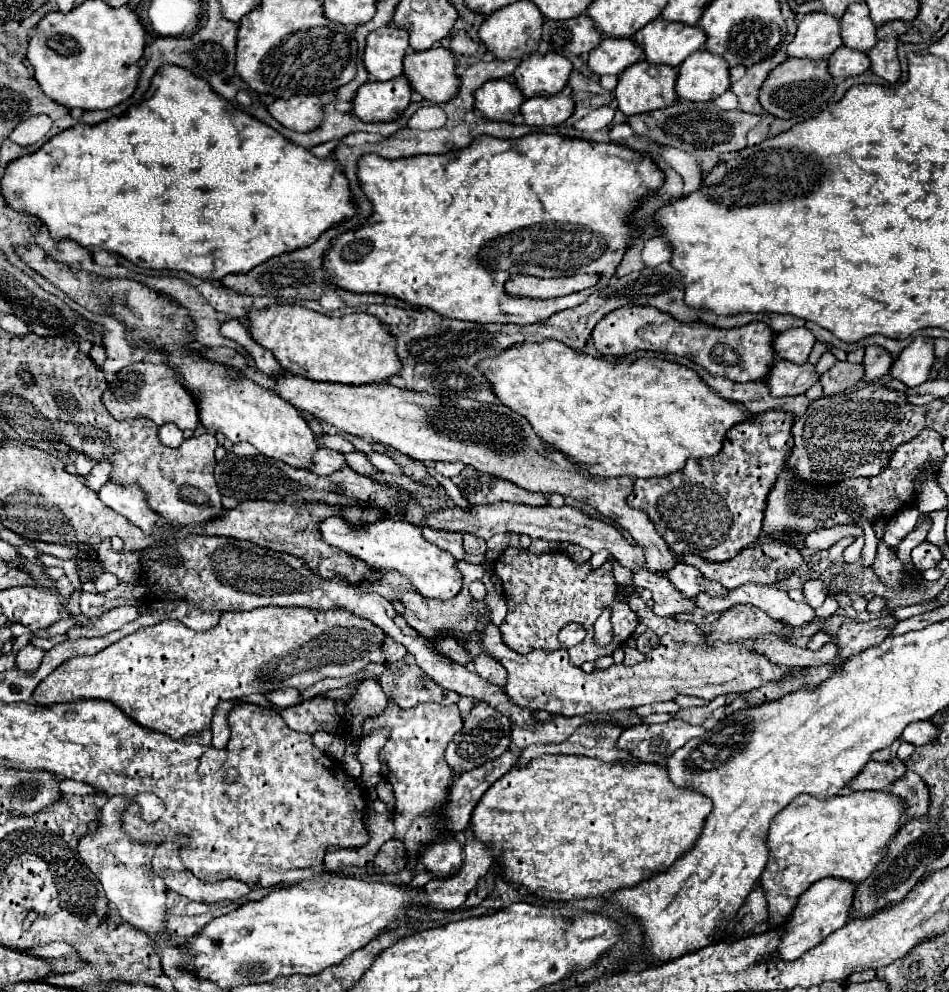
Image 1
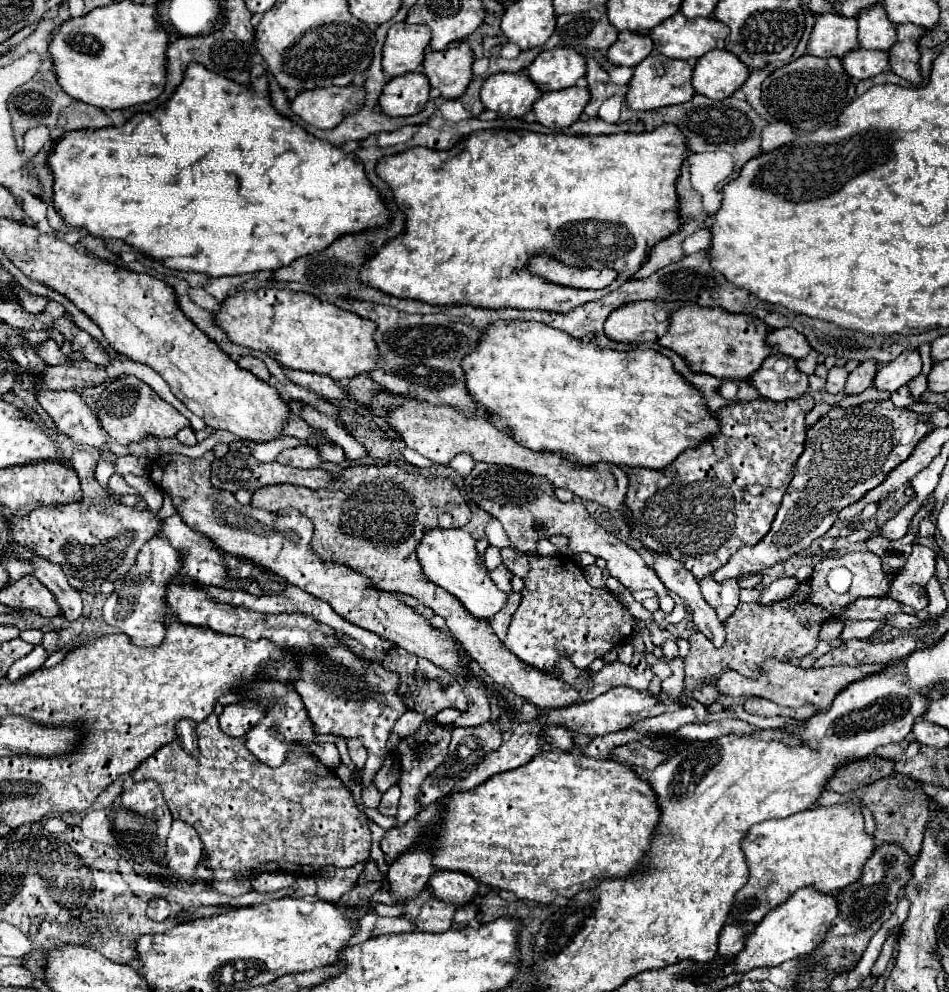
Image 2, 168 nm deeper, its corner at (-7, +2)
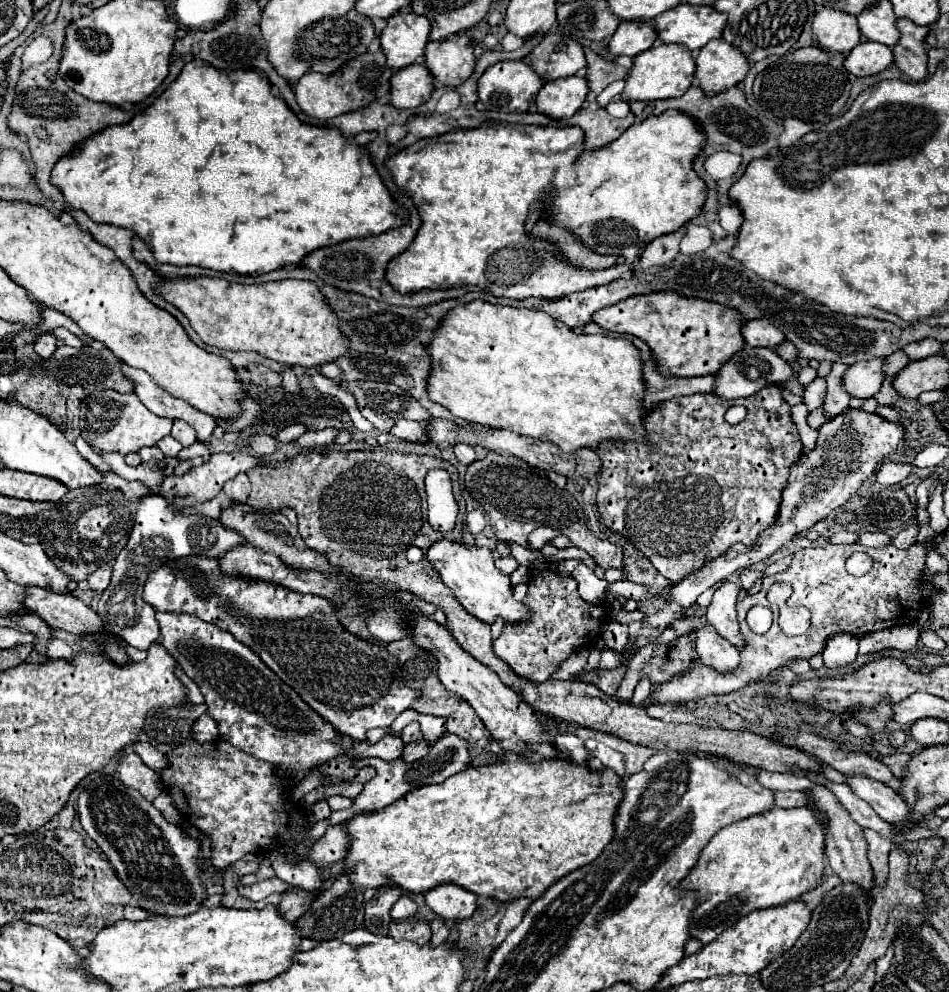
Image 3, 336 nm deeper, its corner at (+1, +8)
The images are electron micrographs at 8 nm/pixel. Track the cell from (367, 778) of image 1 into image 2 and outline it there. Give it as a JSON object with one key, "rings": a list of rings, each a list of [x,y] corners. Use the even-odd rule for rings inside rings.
{"rings":[[[406,710],[406,714],[402,714],[402,718],[398,718],[398,722],[394,724],[392,734],[401,737],[410,736],[410,734],[414,734],[420,728],[420,724],[424,720],[426,720],[426,716],[418,714],[418,712],[412,712],[412,710]]]}

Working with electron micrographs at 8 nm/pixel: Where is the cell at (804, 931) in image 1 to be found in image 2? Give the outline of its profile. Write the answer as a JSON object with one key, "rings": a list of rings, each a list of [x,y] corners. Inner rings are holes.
{"rings":[[[806,886],[794,892],[782,906],[778,906],[776,910],[770,910],[770,914],[766,914],[766,918],[756,924],[756,928],[746,938],[744,950],[738,952],[734,960],[722,968],[722,974],[724,976],[734,972],[742,974],[762,966],[770,968],[786,960],[810,954],[826,938],[830,922],[836,918],[836,914],[838,914],[838,904],[832,894],[818,894],[814,886]]]}

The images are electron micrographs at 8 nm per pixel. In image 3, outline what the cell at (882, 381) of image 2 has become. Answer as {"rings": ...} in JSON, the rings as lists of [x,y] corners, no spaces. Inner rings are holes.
{"rings":[[[868,360],[862,364],[852,364],[842,376],[842,386],[850,396],[856,398],[872,398],[882,386],[882,362],[884,360]]]}

